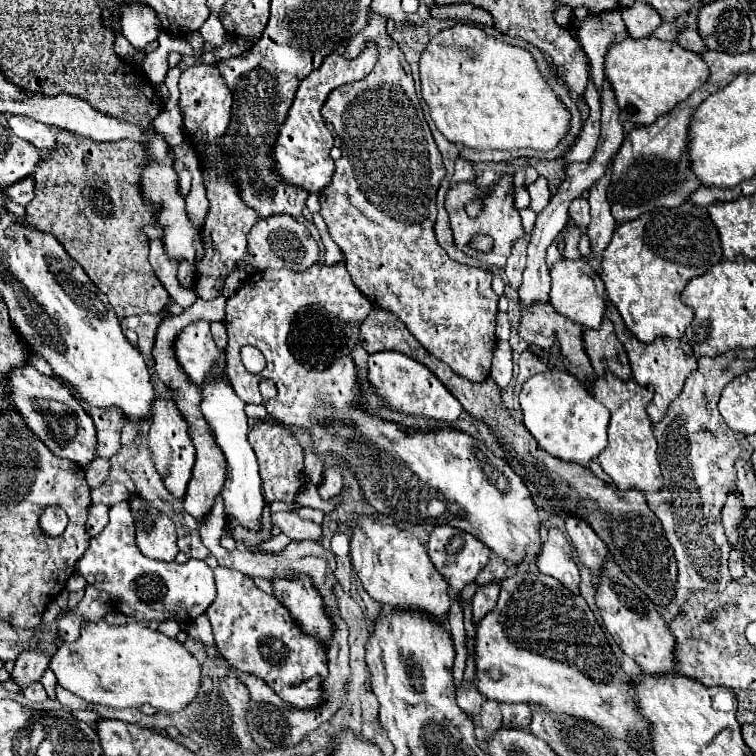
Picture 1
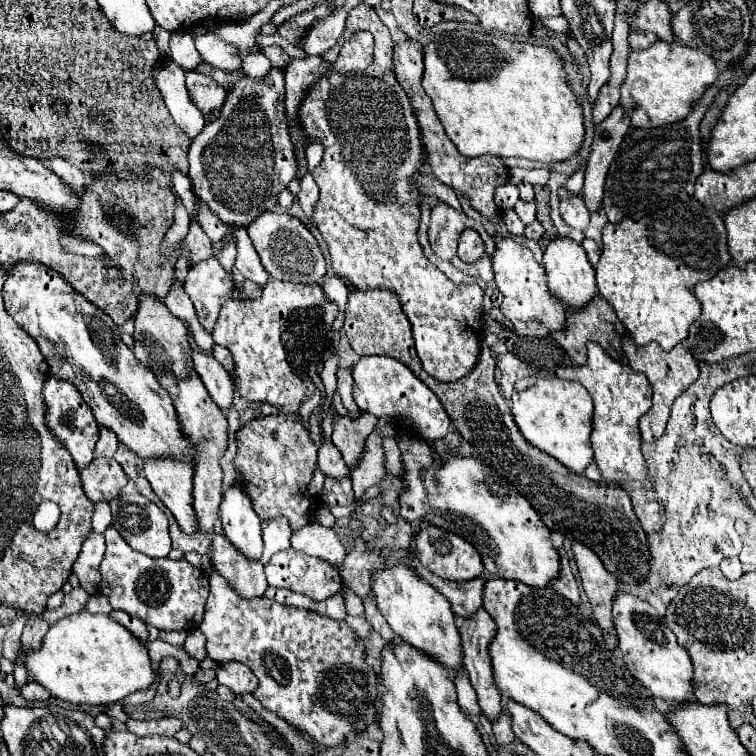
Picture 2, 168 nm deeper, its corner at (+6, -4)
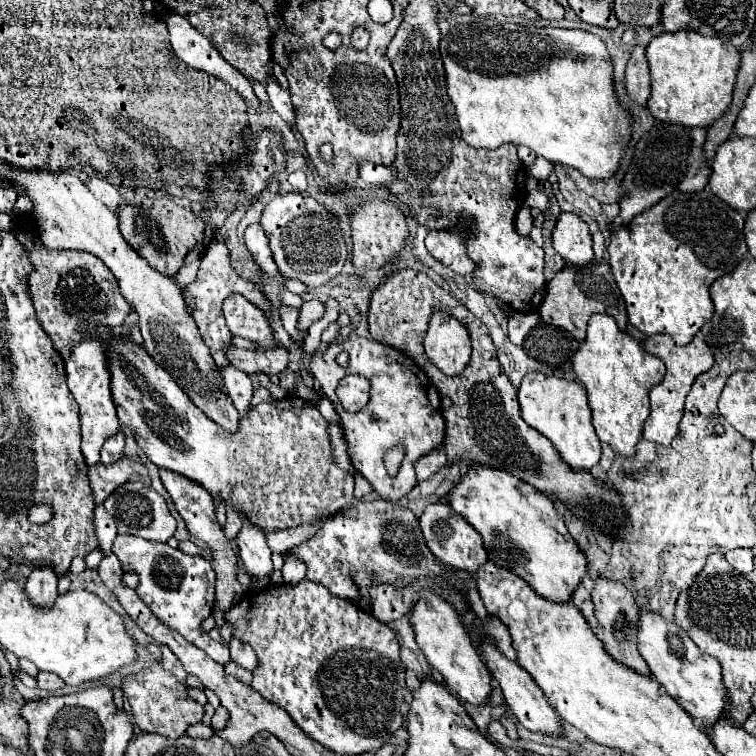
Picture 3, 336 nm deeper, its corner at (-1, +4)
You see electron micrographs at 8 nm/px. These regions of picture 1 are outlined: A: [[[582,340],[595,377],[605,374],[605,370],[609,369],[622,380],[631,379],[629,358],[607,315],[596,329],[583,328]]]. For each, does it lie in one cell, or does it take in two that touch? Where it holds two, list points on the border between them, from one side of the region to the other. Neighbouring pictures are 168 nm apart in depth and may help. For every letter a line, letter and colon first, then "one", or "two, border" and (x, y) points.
A: one

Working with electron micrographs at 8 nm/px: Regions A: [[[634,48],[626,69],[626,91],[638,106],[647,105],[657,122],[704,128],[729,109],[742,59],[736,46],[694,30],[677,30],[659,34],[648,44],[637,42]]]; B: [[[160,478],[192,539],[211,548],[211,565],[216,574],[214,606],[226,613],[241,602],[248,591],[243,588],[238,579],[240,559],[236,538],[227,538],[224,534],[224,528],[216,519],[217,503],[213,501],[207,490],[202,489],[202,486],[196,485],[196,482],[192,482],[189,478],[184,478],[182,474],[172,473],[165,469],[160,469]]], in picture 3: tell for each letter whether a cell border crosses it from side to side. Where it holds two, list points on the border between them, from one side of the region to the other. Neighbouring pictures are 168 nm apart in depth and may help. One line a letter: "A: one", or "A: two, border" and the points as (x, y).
A: two, border (646, 44), (645, 54), (648, 61), (650, 78), (647, 104)
B: one

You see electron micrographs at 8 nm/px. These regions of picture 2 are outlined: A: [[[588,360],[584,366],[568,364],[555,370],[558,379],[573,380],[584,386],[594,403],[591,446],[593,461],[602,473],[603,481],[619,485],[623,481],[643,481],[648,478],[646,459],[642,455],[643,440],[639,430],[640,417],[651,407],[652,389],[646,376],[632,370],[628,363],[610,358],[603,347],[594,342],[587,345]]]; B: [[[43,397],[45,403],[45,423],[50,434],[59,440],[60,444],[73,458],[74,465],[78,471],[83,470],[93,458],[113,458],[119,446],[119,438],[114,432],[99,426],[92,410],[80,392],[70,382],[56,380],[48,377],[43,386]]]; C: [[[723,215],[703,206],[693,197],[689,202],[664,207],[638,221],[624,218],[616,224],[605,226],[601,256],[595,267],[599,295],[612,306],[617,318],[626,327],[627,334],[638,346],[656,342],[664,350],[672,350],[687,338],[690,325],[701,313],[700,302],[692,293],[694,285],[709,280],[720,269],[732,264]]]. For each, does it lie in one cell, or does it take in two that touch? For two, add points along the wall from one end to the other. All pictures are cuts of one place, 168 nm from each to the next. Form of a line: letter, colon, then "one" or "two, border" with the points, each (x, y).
A: one
B: two, border (99, 426), (92, 455), (94, 457)
C: one

